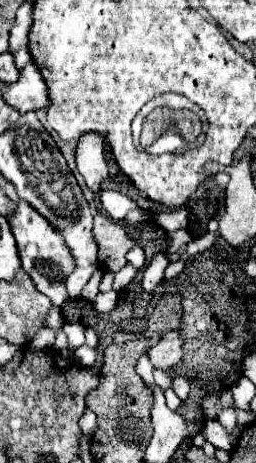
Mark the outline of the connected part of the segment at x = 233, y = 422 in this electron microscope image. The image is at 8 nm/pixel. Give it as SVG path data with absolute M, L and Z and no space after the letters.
M225 409L225 411L217 417L217 421L219 421L229 433L233 433L233 431L237 429L237 417L235 417L235 411L233 411L233 409Z

